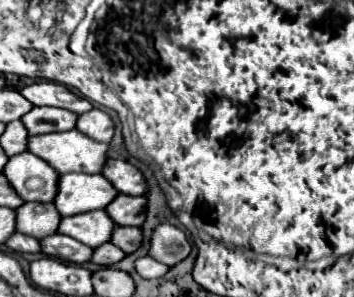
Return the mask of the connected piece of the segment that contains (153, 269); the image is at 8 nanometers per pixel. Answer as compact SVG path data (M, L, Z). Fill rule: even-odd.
M143 256L135 260L135 272L141 278L159 278L167 274L167 266L159 264L157 260L151 260L151 256Z

